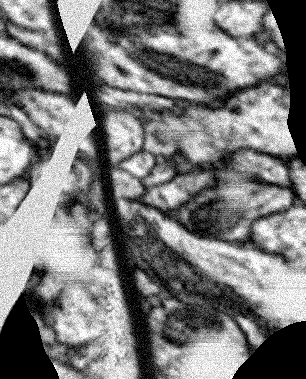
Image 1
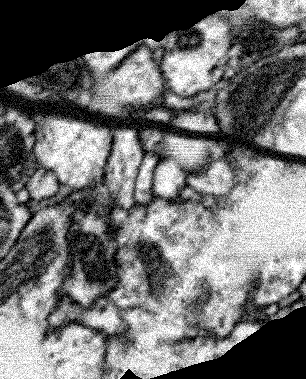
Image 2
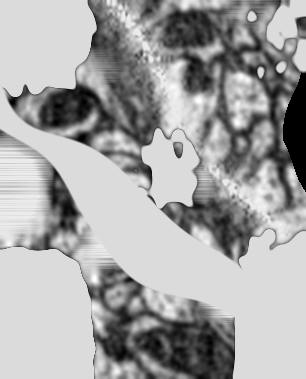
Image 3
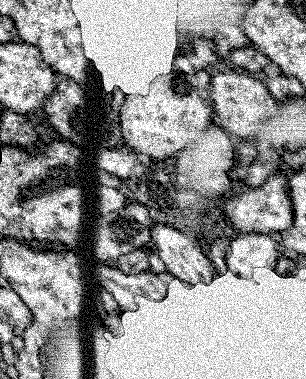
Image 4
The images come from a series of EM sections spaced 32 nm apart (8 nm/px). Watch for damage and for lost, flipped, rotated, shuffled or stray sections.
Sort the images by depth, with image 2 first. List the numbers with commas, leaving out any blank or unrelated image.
2, 4, 3, 1

